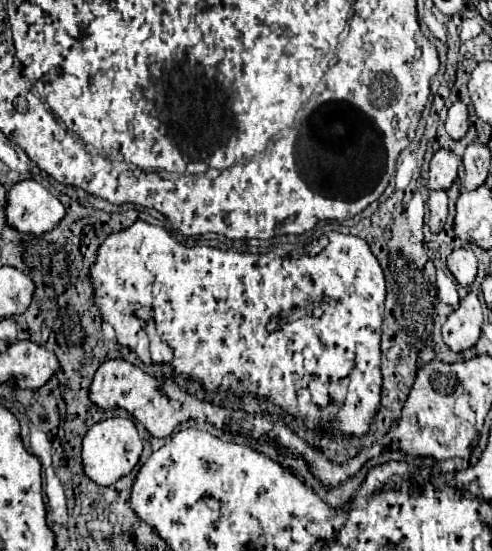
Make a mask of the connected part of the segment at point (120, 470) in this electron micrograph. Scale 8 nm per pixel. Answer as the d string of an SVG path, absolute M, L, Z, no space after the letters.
M110 417L94 423L82 441L82 463L84 473L98 485L114 485L120 477L128 475L142 455L142 439L138 437L136 425L132 419Z

